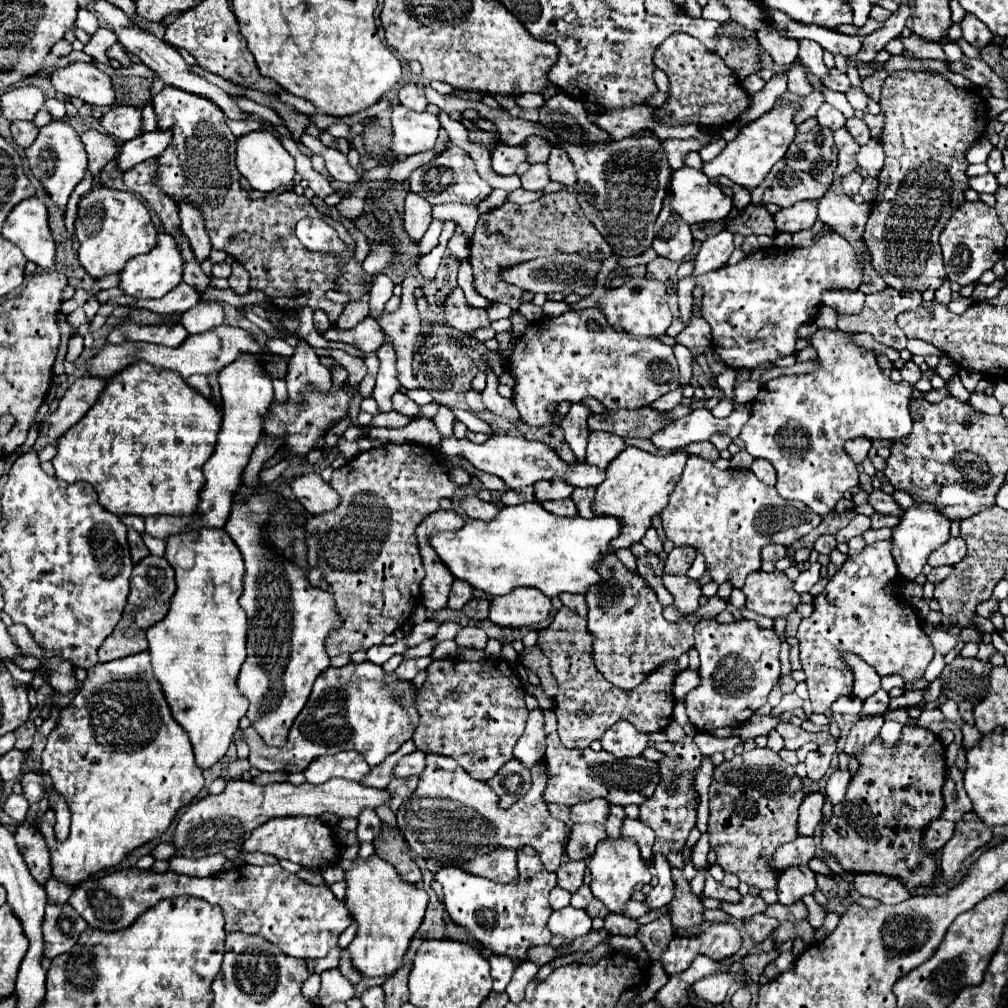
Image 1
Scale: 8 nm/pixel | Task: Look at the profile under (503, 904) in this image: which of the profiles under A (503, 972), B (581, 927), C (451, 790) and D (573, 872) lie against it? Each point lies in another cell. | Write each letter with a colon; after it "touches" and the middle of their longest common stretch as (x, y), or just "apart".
A: touches (505, 955)
B: touches (548, 925)
C: touches (538, 856)
D: touches (557, 878)

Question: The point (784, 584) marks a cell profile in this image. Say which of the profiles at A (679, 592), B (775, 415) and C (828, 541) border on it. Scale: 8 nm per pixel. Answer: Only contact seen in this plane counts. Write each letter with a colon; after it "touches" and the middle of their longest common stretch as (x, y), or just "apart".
A: apart
B: apart
C: apart

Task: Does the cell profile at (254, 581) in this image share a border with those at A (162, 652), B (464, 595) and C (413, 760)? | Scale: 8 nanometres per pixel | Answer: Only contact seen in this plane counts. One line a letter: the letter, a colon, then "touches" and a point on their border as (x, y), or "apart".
A: touches (246, 617)
B: apart
C: apart

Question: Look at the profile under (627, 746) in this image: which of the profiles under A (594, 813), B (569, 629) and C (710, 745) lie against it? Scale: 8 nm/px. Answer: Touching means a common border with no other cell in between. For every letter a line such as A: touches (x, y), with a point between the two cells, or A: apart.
A: apart
B: touches (628, 722)
C: apart

